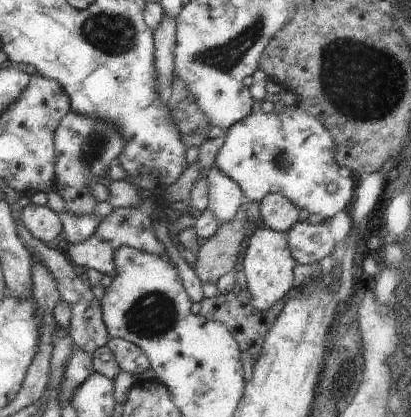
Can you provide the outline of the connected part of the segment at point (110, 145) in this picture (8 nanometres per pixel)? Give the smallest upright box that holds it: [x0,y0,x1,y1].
[54,111,123,216]

